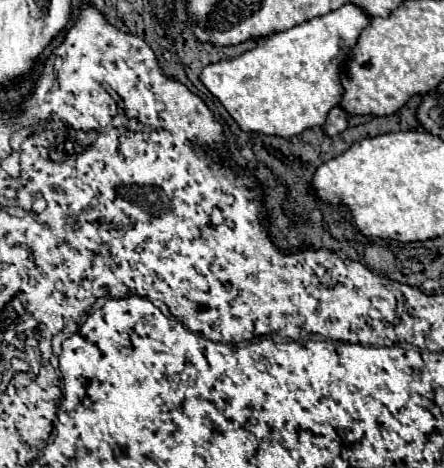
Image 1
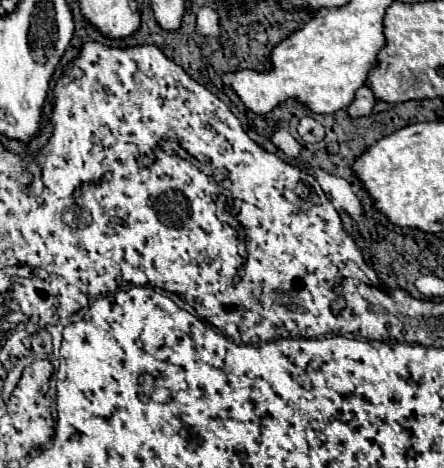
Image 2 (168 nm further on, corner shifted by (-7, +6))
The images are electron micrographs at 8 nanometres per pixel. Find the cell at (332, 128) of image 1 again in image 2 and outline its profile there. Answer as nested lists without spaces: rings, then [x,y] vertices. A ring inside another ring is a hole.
[[[363,85],[363,87],[357,91],[355,101],[347,107],[347,113],[349,113],[351,117],[369,115],[369,113],[373,111],[373,105],[375,105],[375,103],[377,103],[377,99],[375,99],[373,91],[371,91],[367,85]]]

